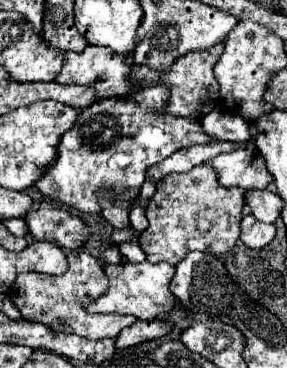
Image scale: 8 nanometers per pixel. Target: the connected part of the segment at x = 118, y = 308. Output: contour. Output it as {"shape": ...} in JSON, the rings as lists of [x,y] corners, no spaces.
{"shape":[[[120,262],[114,266],[104,266],[106,276],[108,276],[108,290],[98,296],[96,300],[88,302],[84,308],[86,312],[102,312],[102,314],[132,314],[138,320],[154,320],[160,314],[172,310],[174,306],[174,296],[168,288],[172,276],[174,276],[174,266],[160,262],[160,264],[130,264],[130,262]]]}

